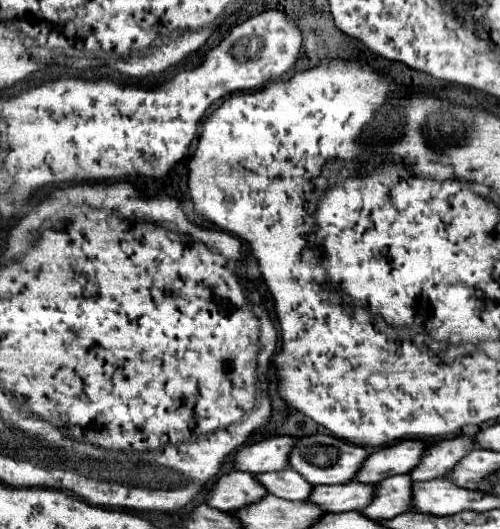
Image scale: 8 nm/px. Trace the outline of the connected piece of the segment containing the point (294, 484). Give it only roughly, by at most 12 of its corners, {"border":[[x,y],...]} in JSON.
{"border":[[290,468],[258,474],[270,494],[308,500],[312,484]]}

